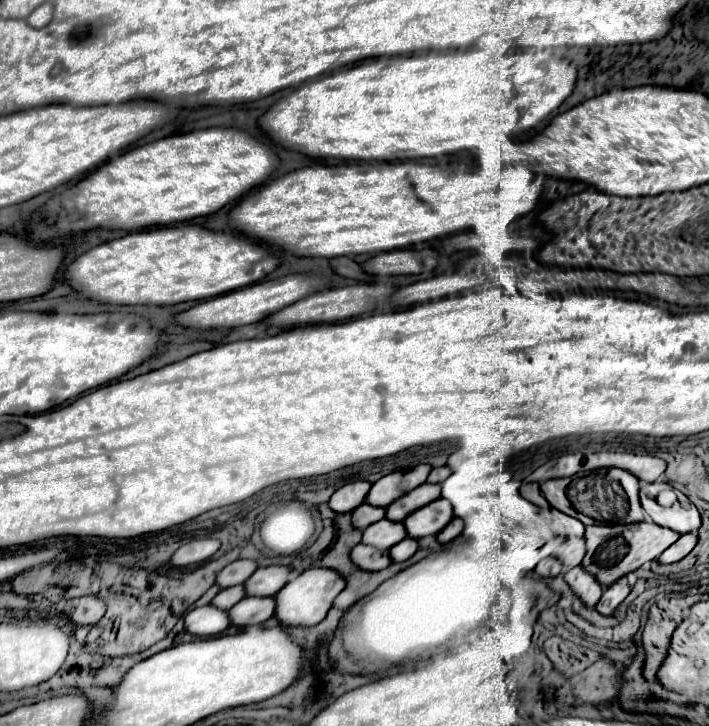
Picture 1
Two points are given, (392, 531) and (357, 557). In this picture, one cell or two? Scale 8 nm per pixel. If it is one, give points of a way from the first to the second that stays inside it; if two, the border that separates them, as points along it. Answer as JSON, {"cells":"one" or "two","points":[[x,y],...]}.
{"cells":"two","points":[[361,543],[367,544],[368,546],[373,546],[374,548],[381,550],[382,552],[389,553]]}

